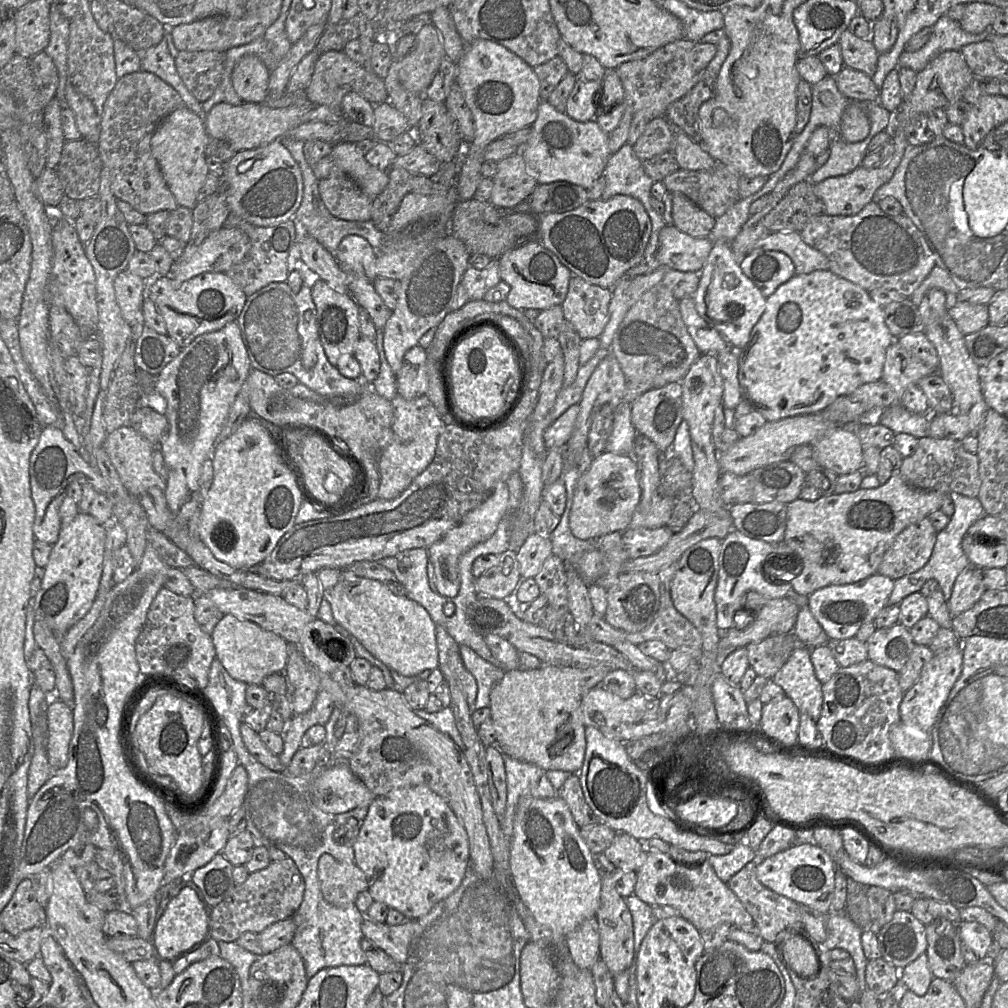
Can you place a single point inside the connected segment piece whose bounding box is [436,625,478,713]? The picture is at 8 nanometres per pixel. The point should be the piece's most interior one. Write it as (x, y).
(451, 665)

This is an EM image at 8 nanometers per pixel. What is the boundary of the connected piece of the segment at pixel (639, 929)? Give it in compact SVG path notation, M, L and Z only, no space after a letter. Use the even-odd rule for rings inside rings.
M635 894L626 897L625 902L632 915L633 920L634 956L632 964L624 972L628 973L628 978L629 976L633 976L633 978L635 978L636 980L637 955L640 949L640 945L649 929L655 924L658 919L652 912L652 906L643 902Z

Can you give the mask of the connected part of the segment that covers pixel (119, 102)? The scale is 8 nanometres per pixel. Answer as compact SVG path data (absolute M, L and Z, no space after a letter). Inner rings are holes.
M143 70L118 78L104 103L97 146L103 167L110 173L111 191L142 214L172 211L178 206L152 154L151 139L163 118L182 107L190 109L172 86Z

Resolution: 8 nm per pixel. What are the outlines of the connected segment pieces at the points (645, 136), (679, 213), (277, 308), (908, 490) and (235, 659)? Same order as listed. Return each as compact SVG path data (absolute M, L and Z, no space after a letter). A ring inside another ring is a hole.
M658 117L648 122L633 149L636 156L643 161L669 151L672 141L672 124L665 117Z
M681 192L672 193L673 224L679 230L696 238L706 238L716 219Z
M273 282L261 288L257 292L253 293L251 296L248 296L240 315L236 319L236 322L238 323L240 328L242 340L244 342L244 345L248 353L251 368L255 370L259 370L272 377L275 377L282 373L291 373L298 379L299 383L307 386L311 390L323 396L335 396L339 394L362 394L364 392L373 391L373 383L366 383L362 378L358 378L358 379L347 378L341 375L337 367L333 366L328 361L322 343L320 341L316 316L317 316L316 306L314 304L313 299L310 299L309 288L307 288L307 286L305 287L305 289L303 287L302 291L299 293L299 292L293 292L286 282Z
M897 473L877 488L823 495L815 501L798 498L787 504L783 543L791 553L770 553L765 570L768 570L770 559L775 558L776 577L768 573L765 578L774 583L787 582L794 592L806 597L826 586L863 580L877 572L885 551L896 536L911 523L940 509L944 496L941 492L914 488Z
M232 614L223 616L213 629L211 637L216 658L233 679L246 684L261 685L268 675L283 672L292 646L276 633Z

